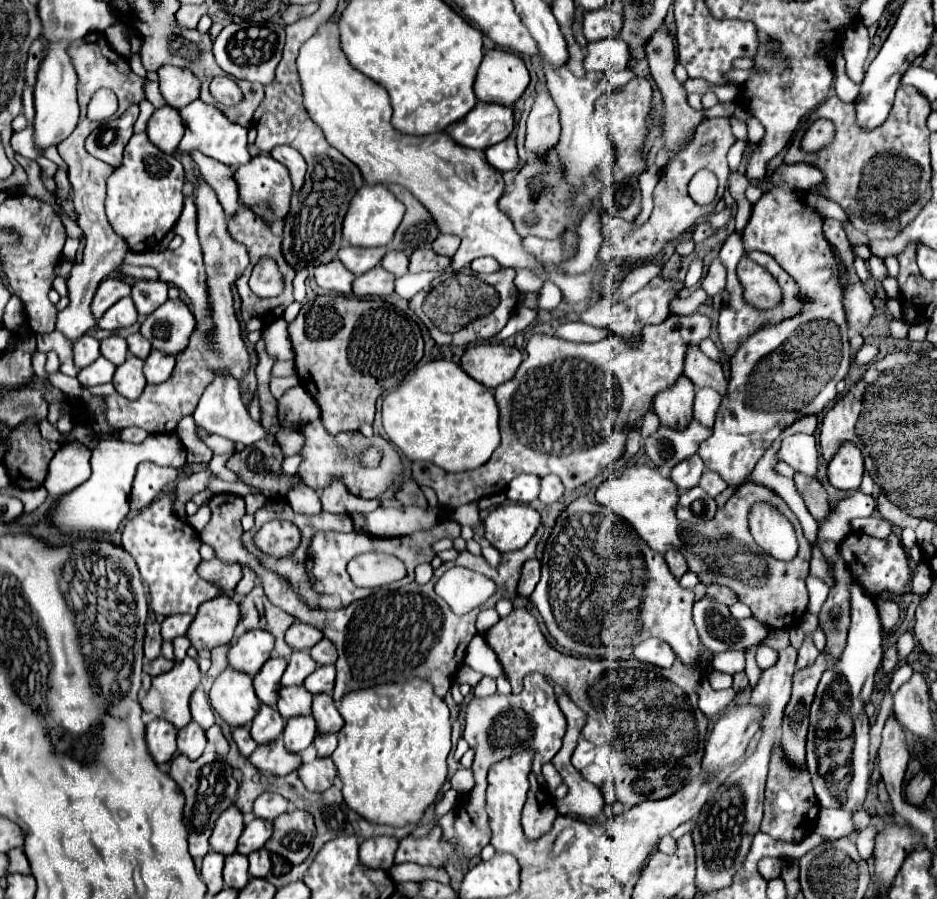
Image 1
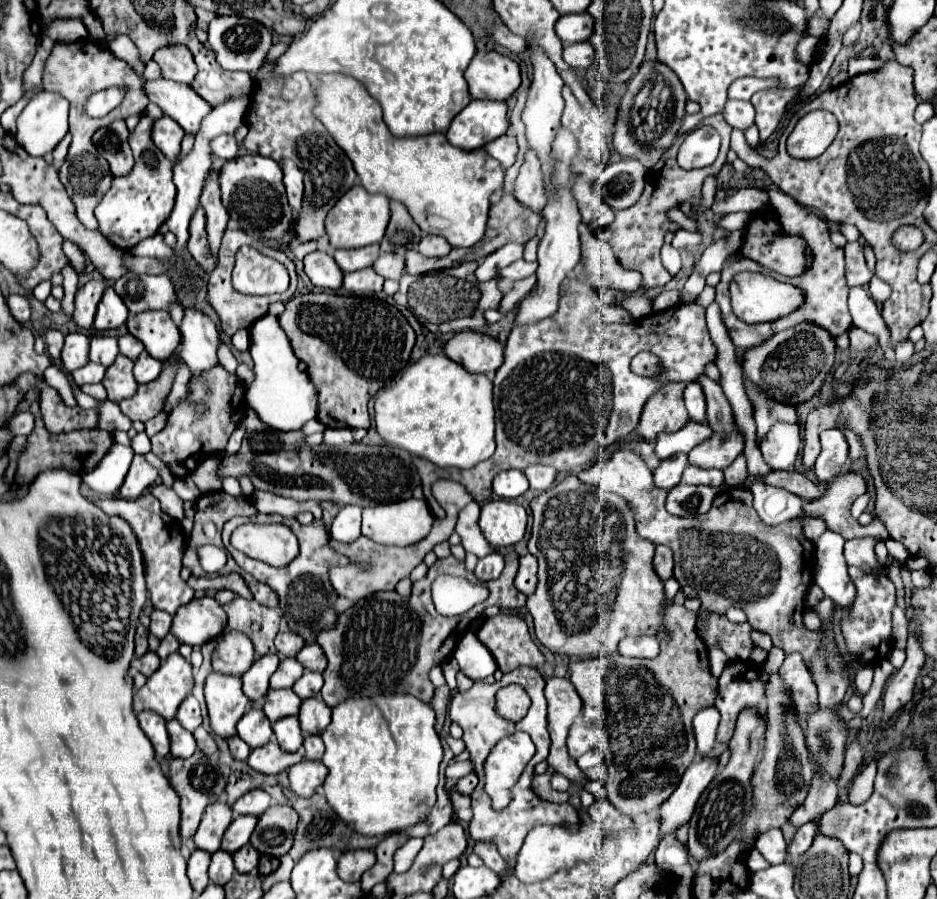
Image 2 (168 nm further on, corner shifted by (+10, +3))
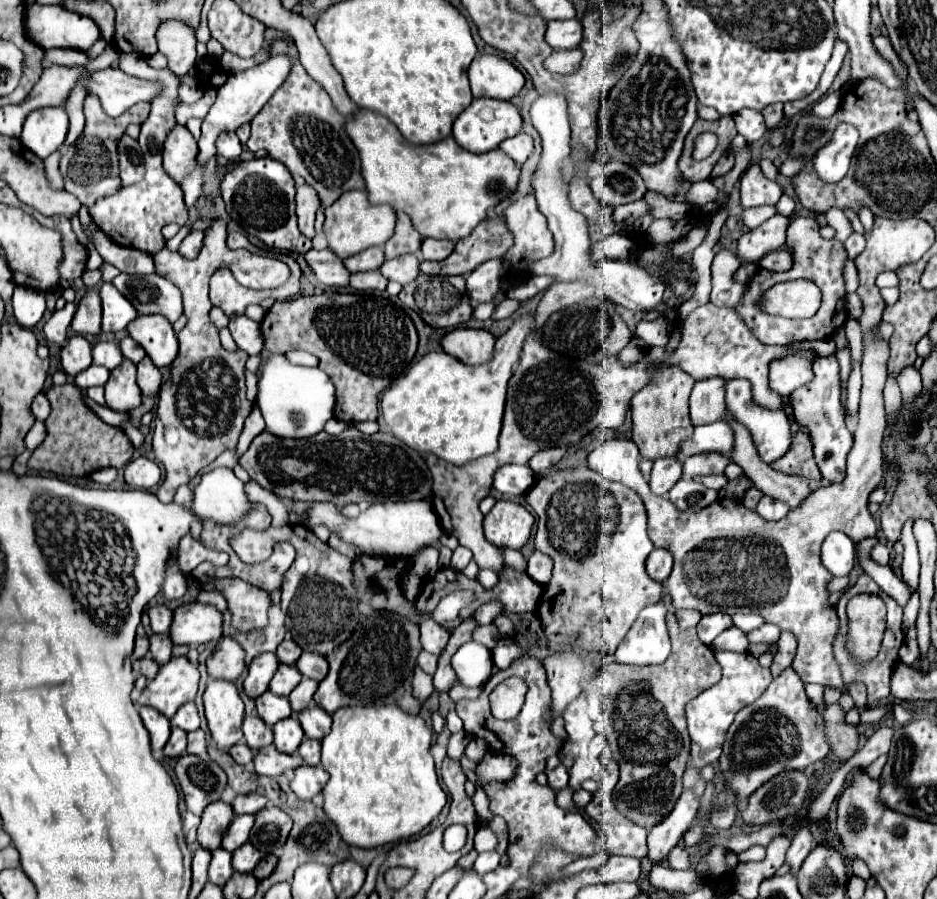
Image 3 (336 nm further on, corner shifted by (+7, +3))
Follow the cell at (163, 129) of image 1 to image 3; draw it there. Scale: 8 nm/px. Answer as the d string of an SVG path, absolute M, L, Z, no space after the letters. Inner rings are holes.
M185 125L173 127L163 145L163 167L177 183L185 179L185 173L193 169L197 155L197 141Z

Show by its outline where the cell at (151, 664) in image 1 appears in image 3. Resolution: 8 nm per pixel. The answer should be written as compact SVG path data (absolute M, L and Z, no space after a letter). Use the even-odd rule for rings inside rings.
M149 653L139 661L139 665L141 665L139 673L145 675L147 679L153 679L157 675L157 671L159 671L159 665L153 661L153 657L149 657Z

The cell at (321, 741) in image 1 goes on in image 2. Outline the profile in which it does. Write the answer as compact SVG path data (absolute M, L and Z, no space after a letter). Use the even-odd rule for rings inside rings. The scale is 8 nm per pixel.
M304 735L304 751L306 751L306 759L312 759L312 761L318 761L322 759L324 755L324 743L318 735Z

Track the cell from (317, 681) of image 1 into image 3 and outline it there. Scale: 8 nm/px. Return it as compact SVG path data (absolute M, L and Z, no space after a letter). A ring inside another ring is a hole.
M305 677L305 679L293 689L293 693L289 695L289 701L291 701L291 707L295 709L295 713L299 713L301 709L309 707L309 703L311 703L317 687L319 687L319 683L317 683L315 679L307 679L307 677Z

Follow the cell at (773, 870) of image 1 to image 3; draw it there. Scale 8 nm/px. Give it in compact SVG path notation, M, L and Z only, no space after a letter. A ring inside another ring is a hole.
M753 845L753 847L749 847L747 851L743 851L743 853L739 853L737 857L739 857L739 861L763 861L766 856L765 847L761 847L761 845Z

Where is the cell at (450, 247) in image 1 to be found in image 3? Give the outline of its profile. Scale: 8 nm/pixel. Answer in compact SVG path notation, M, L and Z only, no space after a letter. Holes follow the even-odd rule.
M423 239L421 253L427 261L441 261L447 259L455 249L455 243L449 239Z

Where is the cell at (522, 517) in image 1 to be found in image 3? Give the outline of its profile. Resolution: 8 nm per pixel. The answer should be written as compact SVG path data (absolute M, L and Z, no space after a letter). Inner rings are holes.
M497 501L483 521L485 537L497 547L521 549L531 533L533 515L519 503Z

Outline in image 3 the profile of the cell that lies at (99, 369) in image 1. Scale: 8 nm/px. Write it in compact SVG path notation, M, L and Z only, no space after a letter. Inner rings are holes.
M91 365L89 369L81 371L81 373L75 377L75 385L85 391L85 389L95 387L95 385L105 385L107 379L109 379L109 369L99 367L99 365Z

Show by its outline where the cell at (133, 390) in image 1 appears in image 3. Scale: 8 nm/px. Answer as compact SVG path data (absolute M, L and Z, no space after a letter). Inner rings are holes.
M123 359L123 363L111 371L105 383L105 399L107 407L123 413L141 405L141 389L135 383L135 363Z

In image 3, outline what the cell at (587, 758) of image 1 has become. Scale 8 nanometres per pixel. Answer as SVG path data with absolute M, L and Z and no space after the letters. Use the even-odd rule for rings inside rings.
M583 697L573 701L573 705L569 705L569 709L565 711L565 729L567 729L569 741L577 745L589 743L595 737L593 721L587 715L587 701Z

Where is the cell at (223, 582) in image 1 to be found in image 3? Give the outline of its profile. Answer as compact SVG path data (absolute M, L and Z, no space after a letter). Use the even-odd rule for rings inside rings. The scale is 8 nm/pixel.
M215 579L203 587L225 595L237 629L249 631L267 625L267 609L271 599L263 589L257 589L243 579Z

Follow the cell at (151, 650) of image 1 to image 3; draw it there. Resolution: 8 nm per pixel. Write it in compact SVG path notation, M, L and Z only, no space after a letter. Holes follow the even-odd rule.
M140 624L136 631L135 646L132 657L134 659L140 659L145 656L147 651L149 651L149 639L147 639L144 627Z

